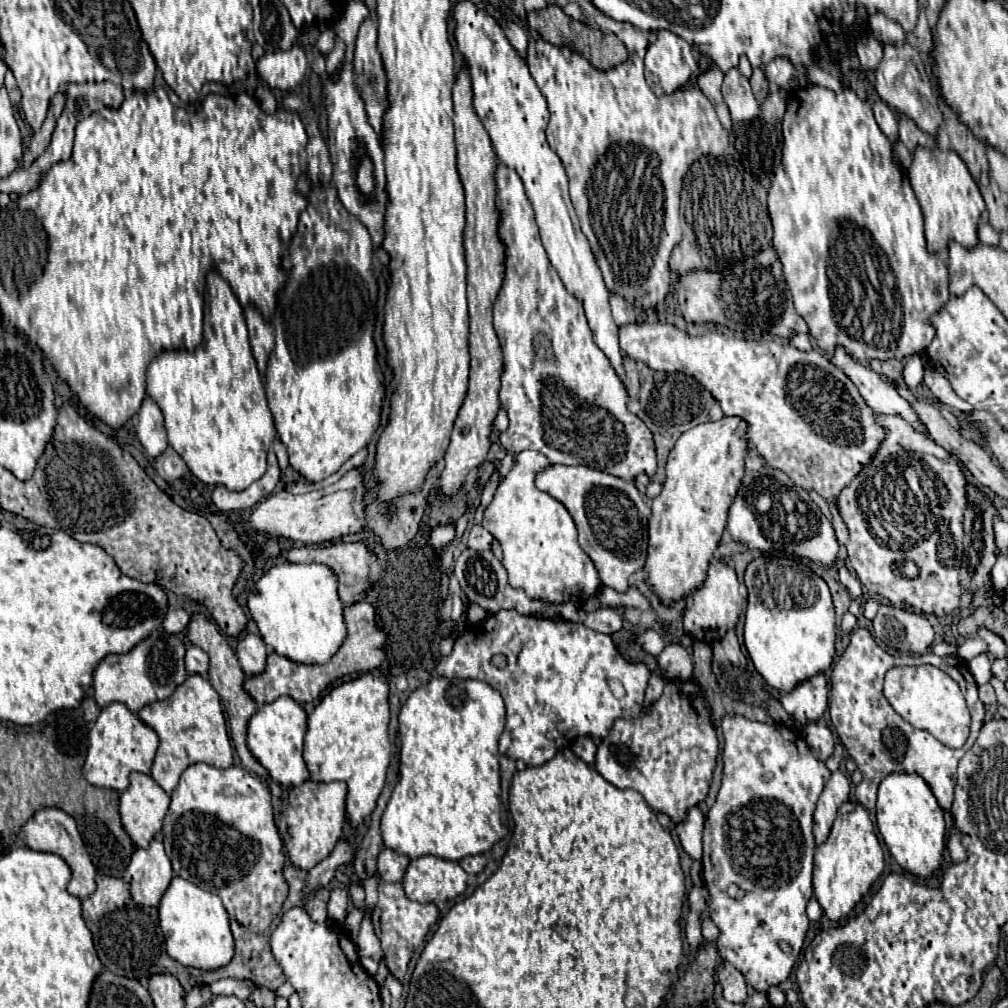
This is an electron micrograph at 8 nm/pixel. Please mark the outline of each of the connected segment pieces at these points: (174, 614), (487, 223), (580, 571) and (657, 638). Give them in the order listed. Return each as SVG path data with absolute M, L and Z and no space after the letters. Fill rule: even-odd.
M177 608L177 610L169 610L165 622L163 622L163 628L169 632L169 634L179 634L187 628L189 624L189 612L183 610L183 608Z
M463 66L455 88L453 88L453 124L455 124L455 142L457 142L457 170L461 176L467 204L464 228L465 262L467 262L467 300L469 300L469 352L471 352L471 370L469 370L469 390L465 402L457 414L451 442L445 452L445 470L441 474L441 490L445 494L455 494L465 482L467 474L475 470L487 456L491 440L491 426L499 410L499 376L503 372L501 346L493 330L491 312L493 302L503 284L505 270L505 246L497 236L499 214L495 210L495 152L489 140L489 134L481 126L473 110L473 94L469 86L467 68Z
M525 450L517 454L515 466L501 480L491 504L485 508L483 528L499 540L503 566L513 588L523 588L529 598L583 606L599 590L601 580L591 558L577 542L577 528L567 508L533 484L535 474L547 464L549 460L541 452Z
M647 630L647 632L639 634L639 636L637 636L637 642L639 642L649 654L653 654L653 656L659 656L659 652L665 648L663 636L661 636L659 632L655 632L655 630Z

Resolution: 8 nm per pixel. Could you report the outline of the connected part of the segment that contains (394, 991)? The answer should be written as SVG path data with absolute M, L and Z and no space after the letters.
M387 976L387 980L385 980L385 984L383 984L383 988L387 988L389 992L391 992L391 996L393 996L393 1000L397 1002L399 998L401 998L401 992L403 992L403 988L401 988L401 982L395 978L395 976Z

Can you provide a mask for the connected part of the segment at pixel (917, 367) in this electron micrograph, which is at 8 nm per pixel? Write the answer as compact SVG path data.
M917 354L911 356L909 360L905 360L903 382L905 382L905 386L909 386L909 390L915 390L923 382L923 364Z

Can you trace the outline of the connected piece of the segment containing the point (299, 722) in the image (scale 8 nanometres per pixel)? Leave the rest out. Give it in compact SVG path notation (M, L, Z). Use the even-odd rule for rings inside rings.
M277 698L271 704L265 704L257 710L257 714L249 720L247 746L253 756L269 770L271 778L277 780L285 788L293 788L309 780L309 770L303 760L303 738L307 732L307 714L301 704L293 702L293 698Z

